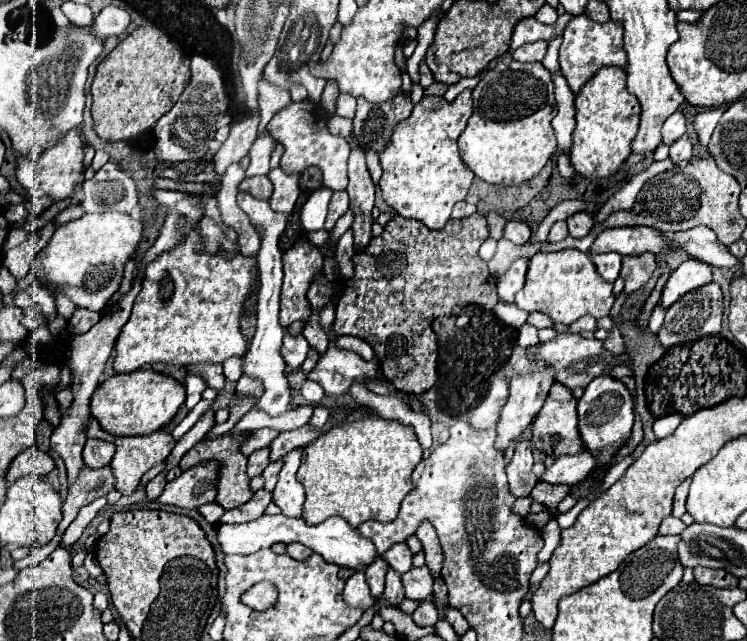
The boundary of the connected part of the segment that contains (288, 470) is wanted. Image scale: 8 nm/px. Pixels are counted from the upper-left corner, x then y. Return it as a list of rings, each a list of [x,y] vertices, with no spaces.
[[[295,447],[283,457],[283,469],[279,473],[277,487],[273,489],[273,503],[281,507],[283,515],[291,515],[291,517],[301,515],[301,507],[305,501],[303,485],[295,479],[295,473],[301,463],[301,453],[303,447]]]

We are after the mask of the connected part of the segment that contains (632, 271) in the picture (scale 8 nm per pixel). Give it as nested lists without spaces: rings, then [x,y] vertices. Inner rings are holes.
[[[645,253],[645,255],[631,255],[631,257],[623,257],[623,267],[619,277],[625,281],[625,293],[633,293],[637,289],[641,289],[651,273],[655,271],[655,255]]]

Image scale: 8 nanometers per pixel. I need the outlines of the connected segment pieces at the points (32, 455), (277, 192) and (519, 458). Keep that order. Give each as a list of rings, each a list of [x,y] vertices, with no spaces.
[[[35,445],[29,447],[25,453],[21,453],[19,457],[13,459],[9,471],[7,471],[7,481],[13,483],[15,479],[21,479],[25,475],[37,475],[37,477],[45,477],[47,473],[51,473],[55,469],[53,459],[39,451]]]
[[[277,165],[275,169],[269,171],[269,179],[273,183],[273,195],[269,199],[273,211],[281,211],[281,213],[289,213],[295,207],[295,201],[301,193],[299,187],[299,175],[295,173],[285,173],[281,169],[281,165]]]
[[[523,439],[515,445],[515,455],[507,465],[507,477],[509,477],[509,491],[515,497],[527,497],[533,485],[537,483],[537,477],[533,475],[533,455],[531,455],[531,441]]]

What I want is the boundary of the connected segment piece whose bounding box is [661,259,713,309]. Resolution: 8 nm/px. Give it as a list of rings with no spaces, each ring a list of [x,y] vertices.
[[[689,259],[683,261],[667,279],[667,285],[661,293],[661,303],[667,309],[671,303],[675,303],[675,299],[683,297],[685,293],[689,293],[691,289],[697,289],[701,285],[711,283],[711,265],[703,263],[699,259]]]

